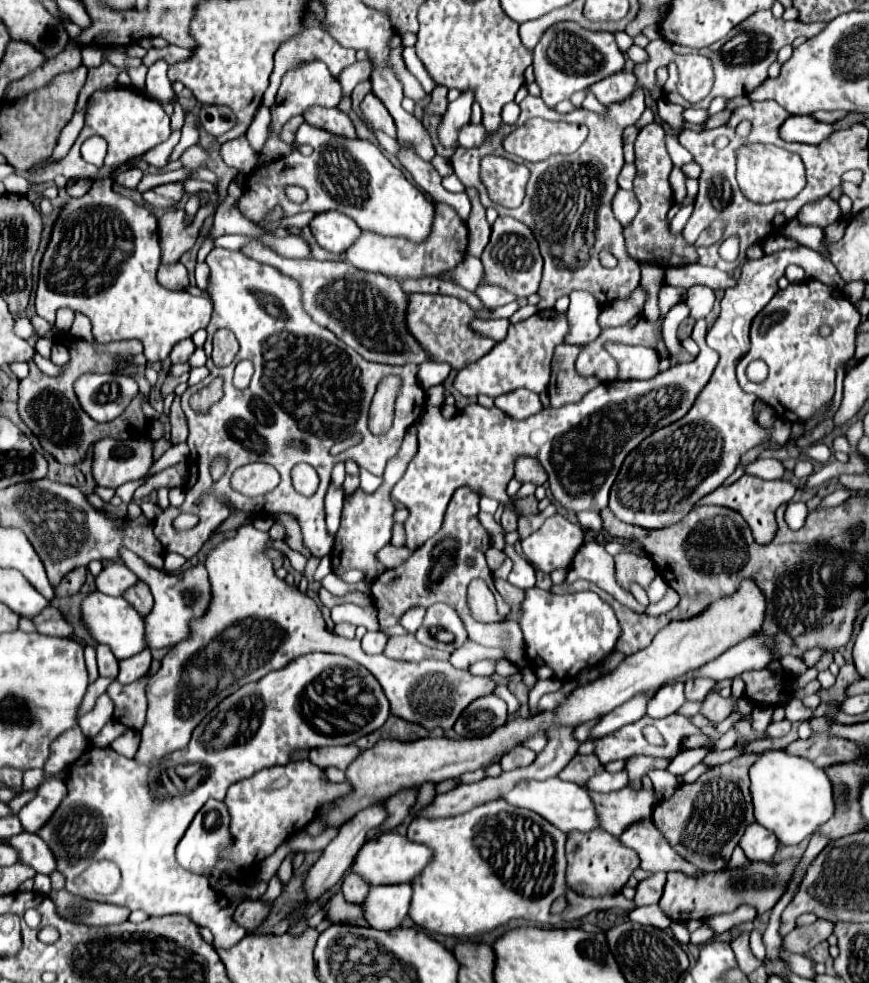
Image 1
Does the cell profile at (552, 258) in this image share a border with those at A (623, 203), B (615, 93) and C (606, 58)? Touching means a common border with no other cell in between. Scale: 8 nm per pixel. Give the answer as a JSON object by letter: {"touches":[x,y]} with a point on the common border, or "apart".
{"A":{"touches":[613,210]},"B":{"touches":[622,102]},"C":{"touches":[546,103]}}

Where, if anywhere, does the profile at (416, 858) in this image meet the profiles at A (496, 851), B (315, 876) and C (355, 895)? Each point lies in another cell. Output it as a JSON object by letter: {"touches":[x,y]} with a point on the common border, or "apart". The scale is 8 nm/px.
{"A":{"touches":[428,846]},"B":{"touches":[357,854]},"C":{"touches":[361,876]}}

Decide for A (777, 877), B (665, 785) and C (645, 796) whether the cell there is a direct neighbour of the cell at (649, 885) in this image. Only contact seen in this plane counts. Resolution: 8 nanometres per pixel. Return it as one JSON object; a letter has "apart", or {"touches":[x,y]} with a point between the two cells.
{"A":{"touches":[663,887]},"B":"apart","C":"apart"}

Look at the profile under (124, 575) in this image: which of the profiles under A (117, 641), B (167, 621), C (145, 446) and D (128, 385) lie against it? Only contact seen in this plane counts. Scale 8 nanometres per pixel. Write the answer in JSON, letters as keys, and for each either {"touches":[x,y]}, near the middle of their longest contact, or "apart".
{"A":{"touches":[109,595]},"B":{"touches":[131,569]},"C":"apart","D":"apart"}

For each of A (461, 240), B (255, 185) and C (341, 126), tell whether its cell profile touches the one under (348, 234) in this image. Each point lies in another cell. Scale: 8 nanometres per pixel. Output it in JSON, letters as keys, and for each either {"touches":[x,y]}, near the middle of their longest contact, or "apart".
{"A":{"touches":[354,243]},"B":{"touches":[345,215]},"C":"apart"}

